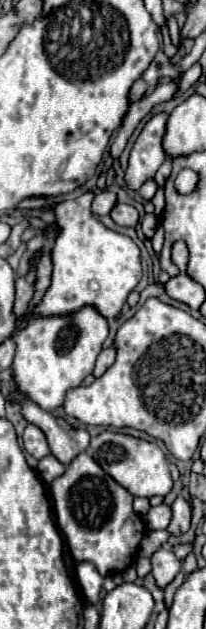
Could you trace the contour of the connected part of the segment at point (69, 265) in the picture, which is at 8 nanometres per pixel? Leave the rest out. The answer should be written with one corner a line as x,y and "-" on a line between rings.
87,191
77,199
63,201
55,207
57,225
61,233
53,245
53,281
43,301
35,309
37,315
67,315
85,305
97,307
97,311
113,319
119,315
127,295
137,287
141,279
141,251
127,235
107,229
91,213
91,201
95,193

